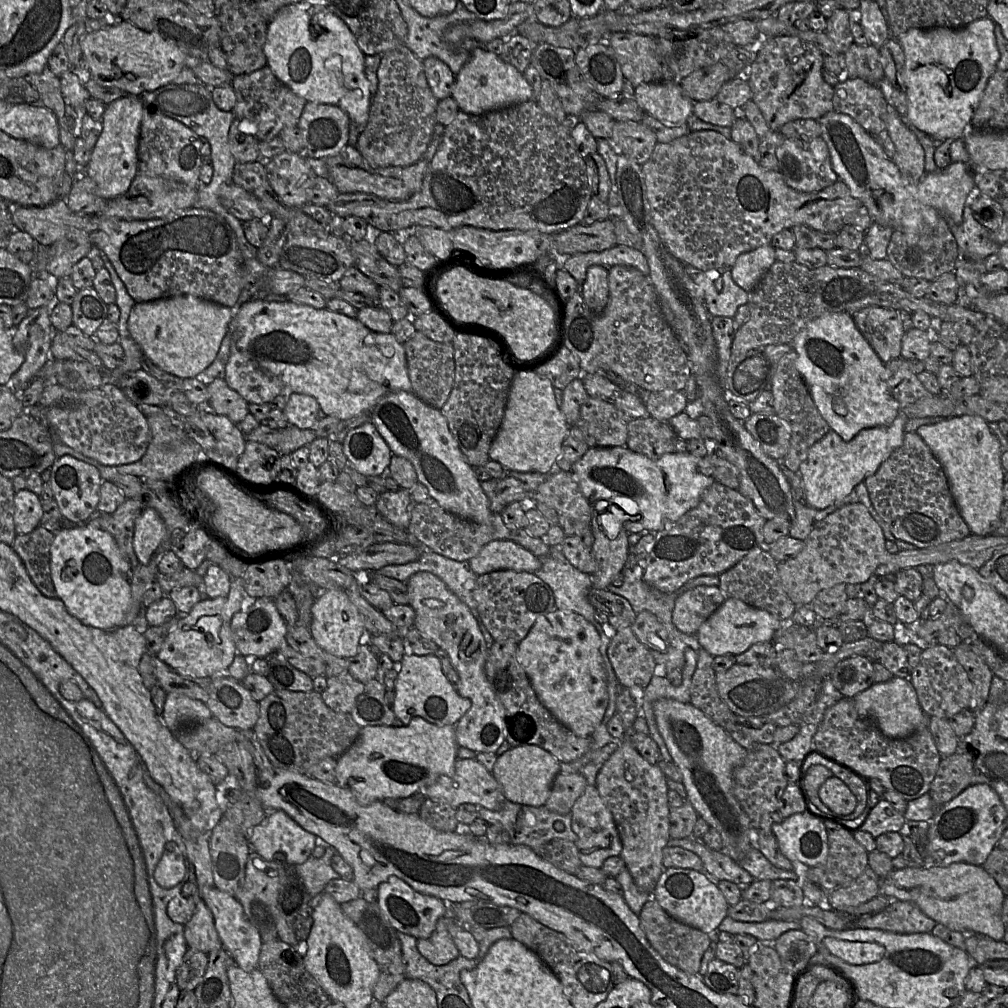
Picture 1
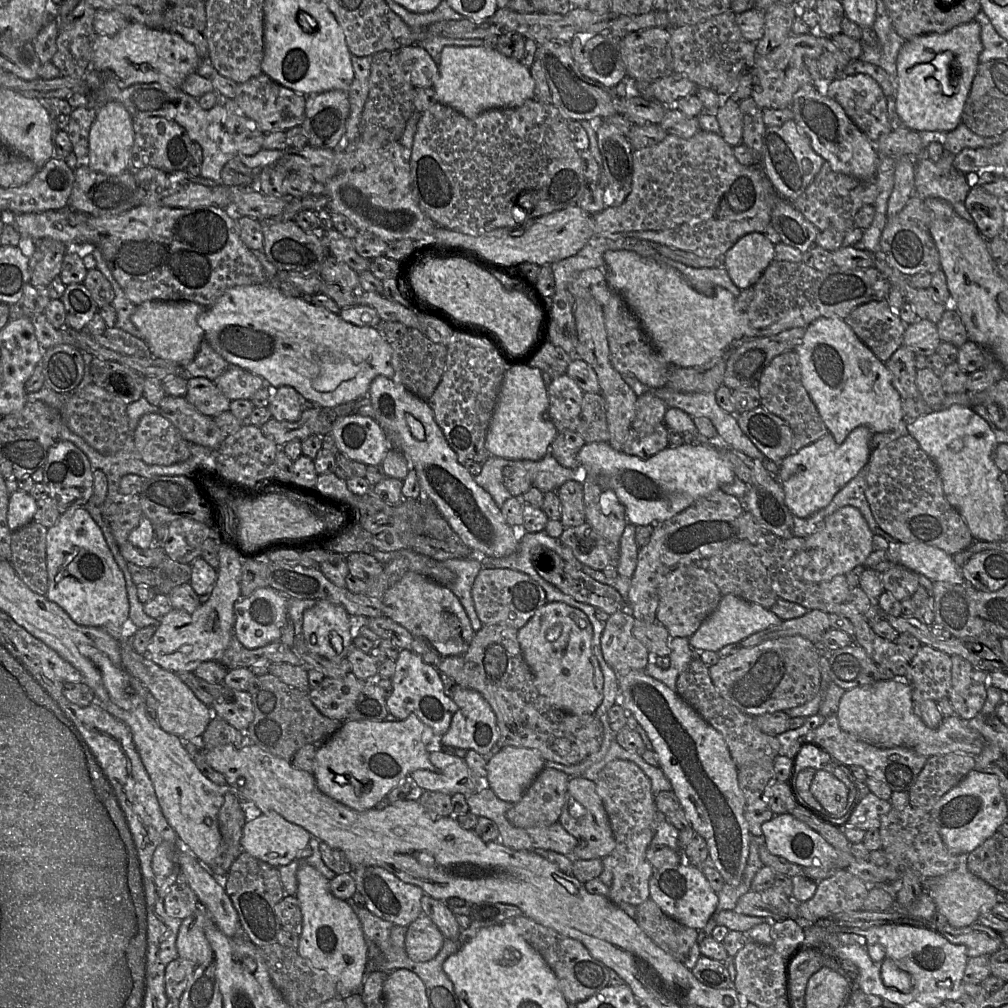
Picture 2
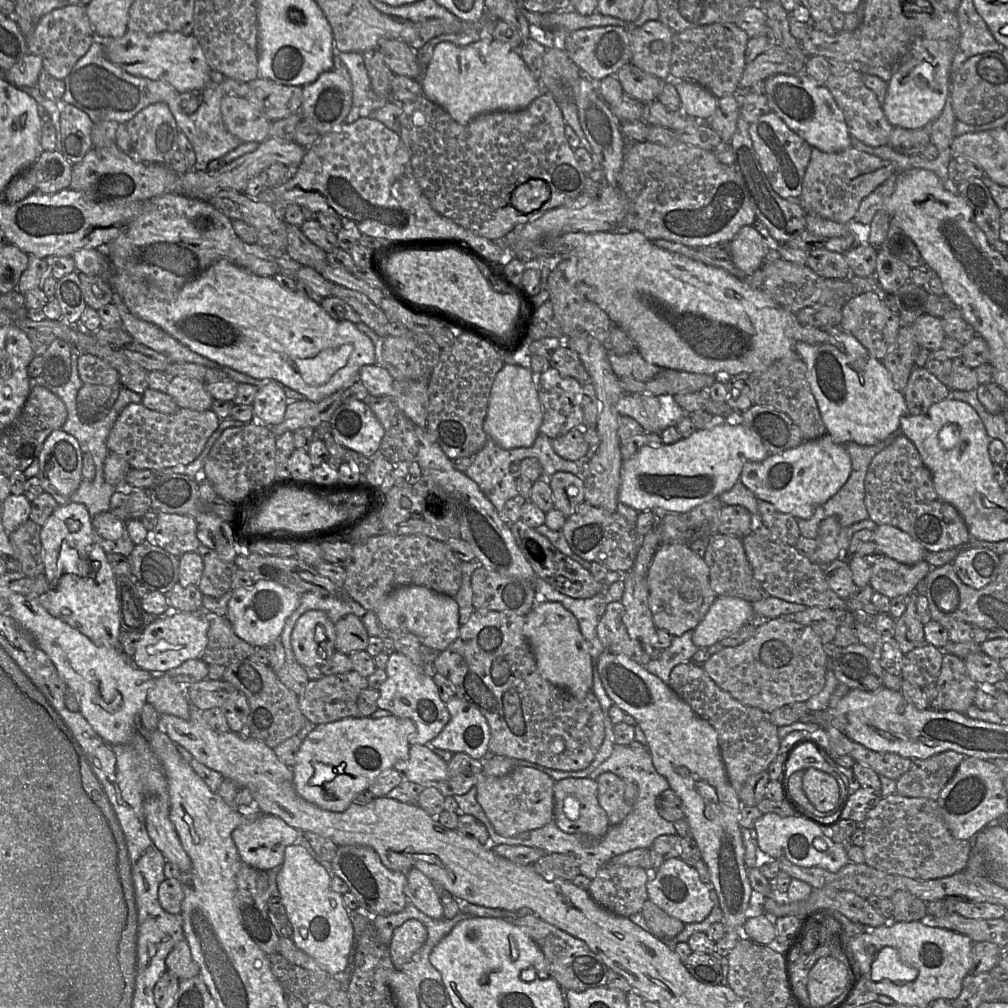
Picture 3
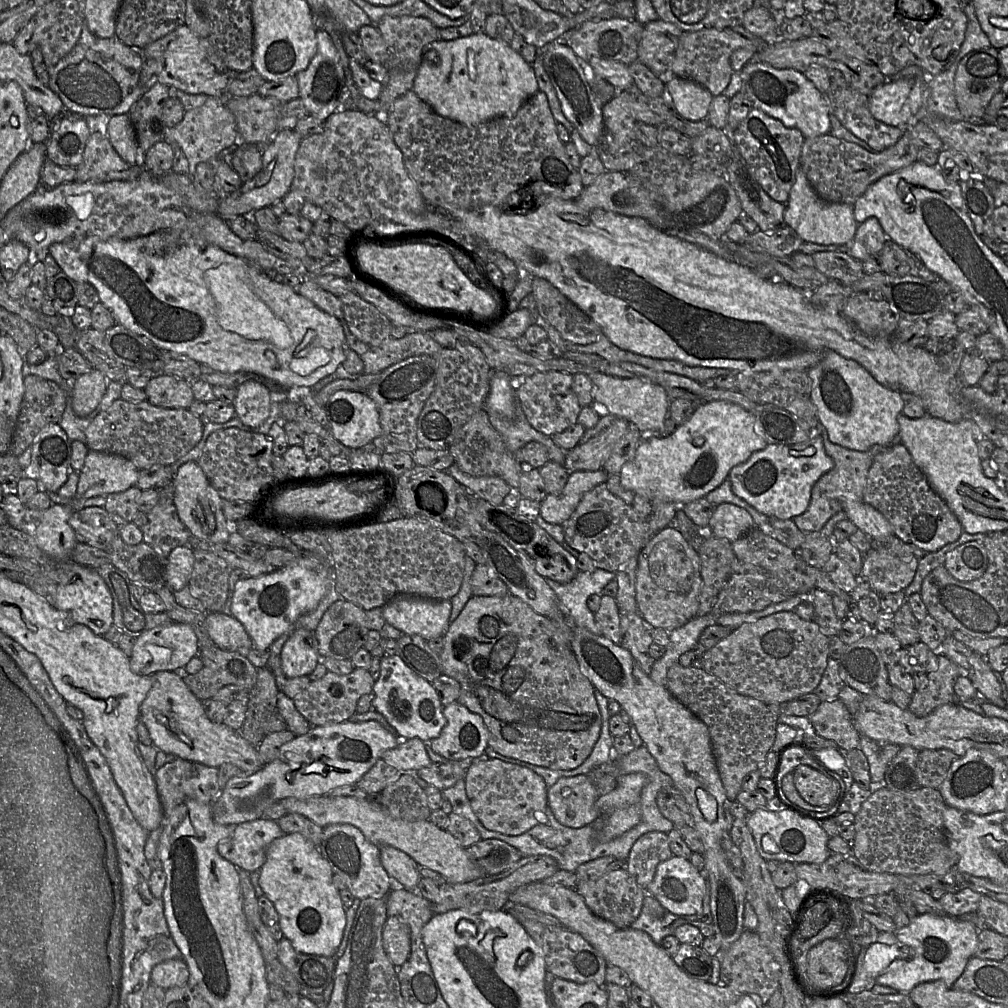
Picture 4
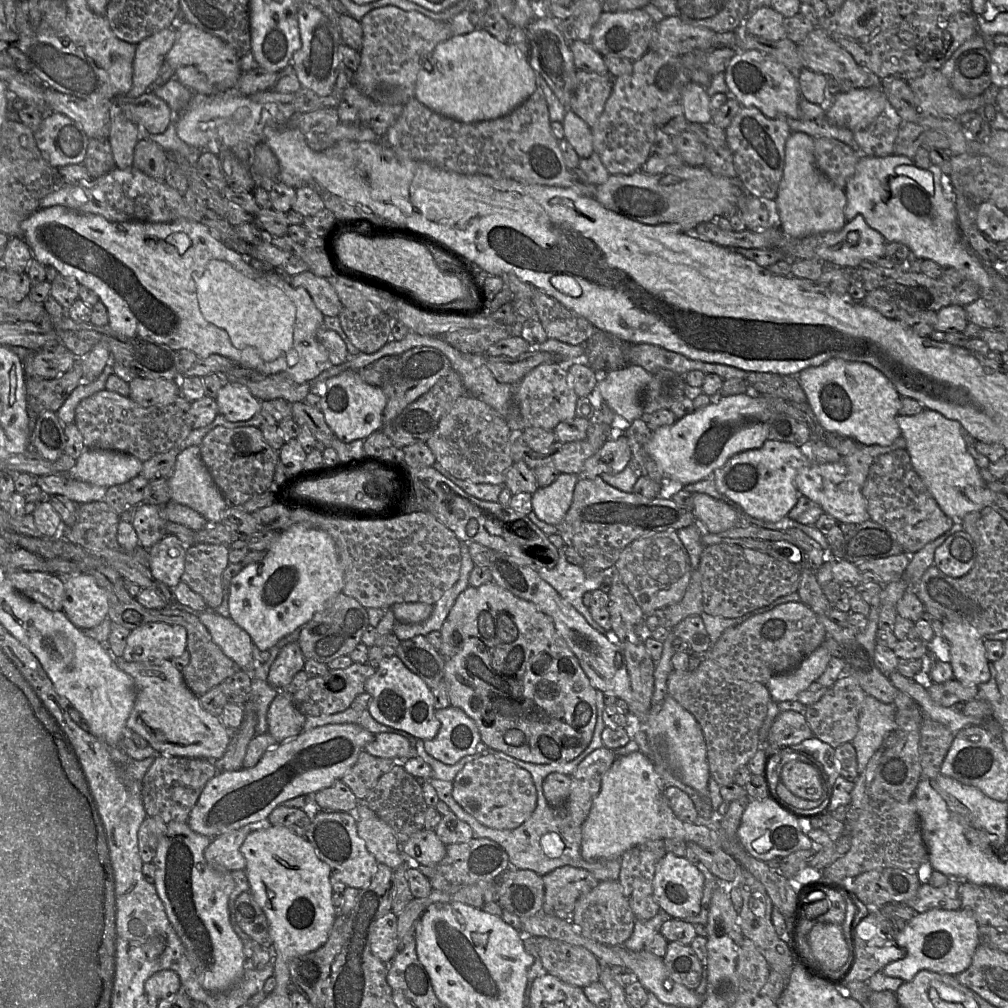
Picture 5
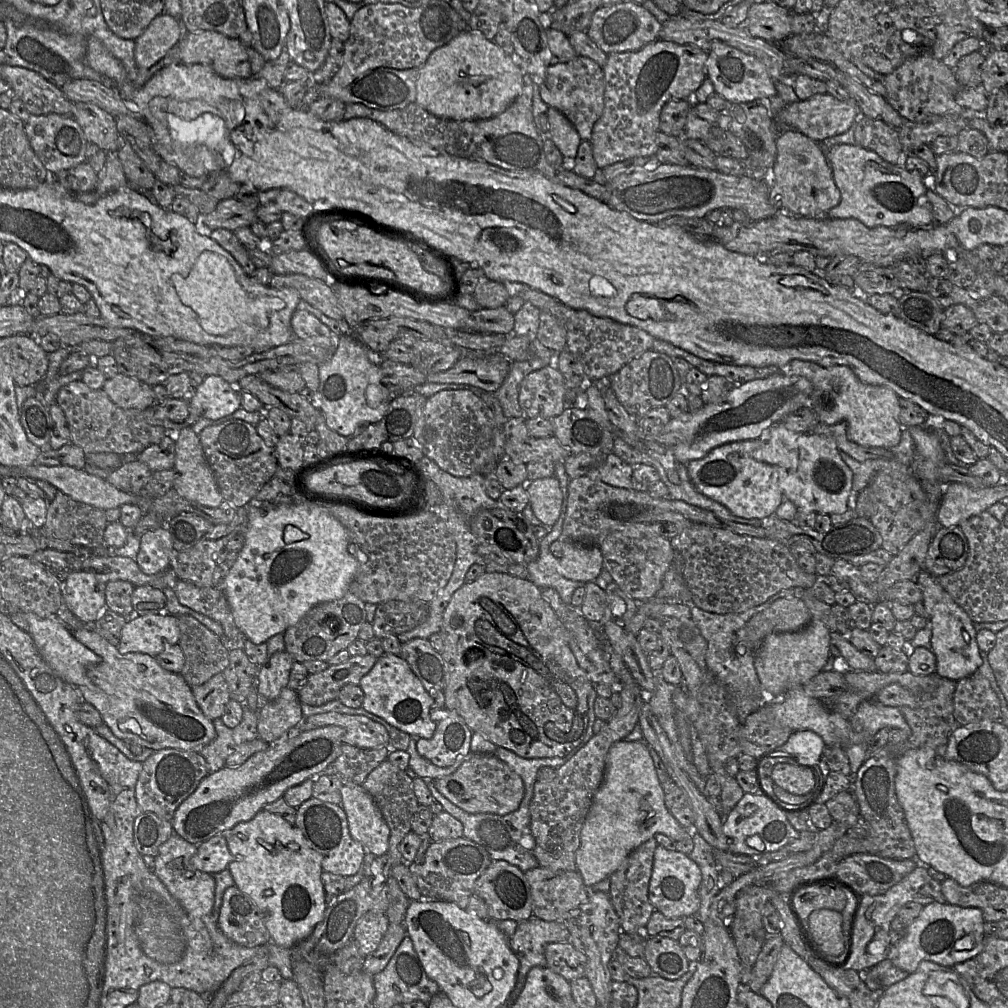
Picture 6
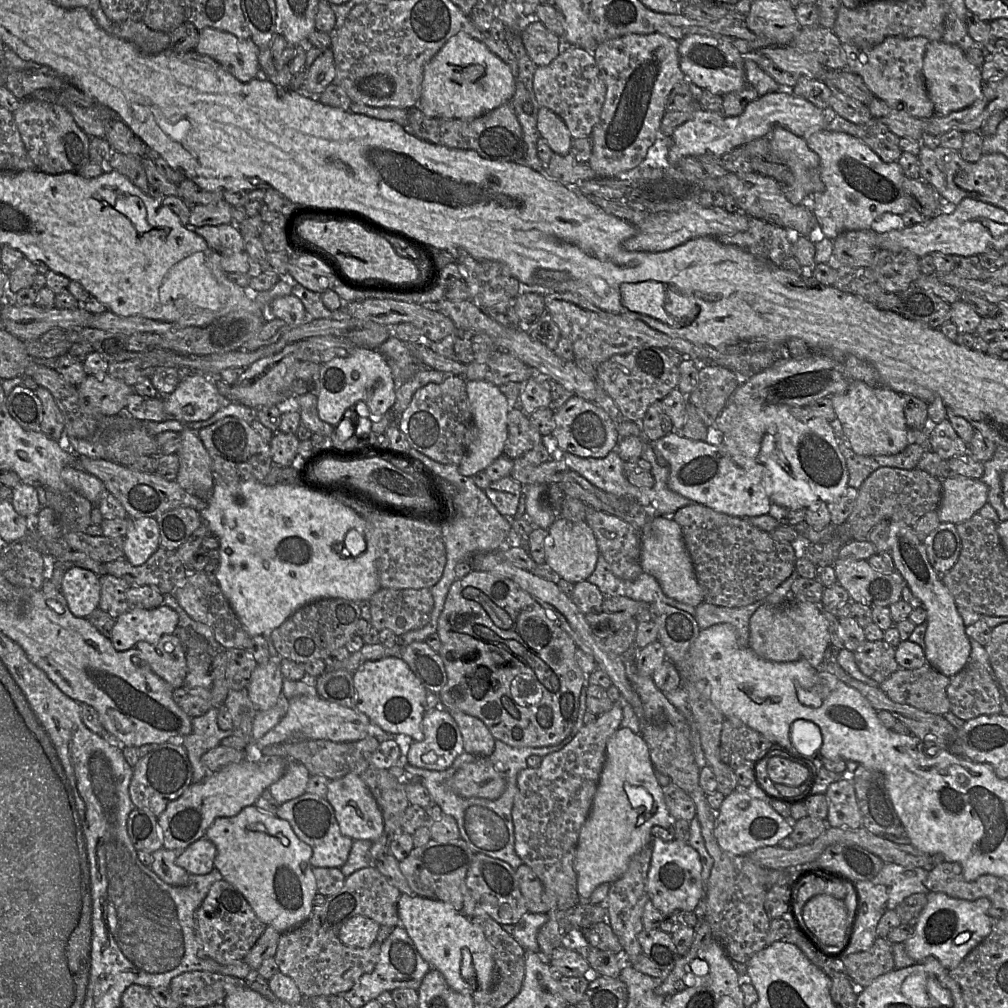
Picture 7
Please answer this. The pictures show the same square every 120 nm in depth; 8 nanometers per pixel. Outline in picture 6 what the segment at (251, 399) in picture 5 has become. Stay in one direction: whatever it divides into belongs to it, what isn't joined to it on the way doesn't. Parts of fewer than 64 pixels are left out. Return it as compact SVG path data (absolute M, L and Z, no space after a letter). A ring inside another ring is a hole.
M207 375L188 396L194 421L205 418L218 420L241 408L240 390L216 375Z

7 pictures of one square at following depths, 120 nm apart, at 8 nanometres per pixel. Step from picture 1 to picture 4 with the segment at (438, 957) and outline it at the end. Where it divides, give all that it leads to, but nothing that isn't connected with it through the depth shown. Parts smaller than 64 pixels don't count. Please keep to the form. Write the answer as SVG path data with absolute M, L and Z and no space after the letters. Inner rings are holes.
M395 916L387 917L382 932L383 948L392 964L399 968L409 957L411 937L409 927Z

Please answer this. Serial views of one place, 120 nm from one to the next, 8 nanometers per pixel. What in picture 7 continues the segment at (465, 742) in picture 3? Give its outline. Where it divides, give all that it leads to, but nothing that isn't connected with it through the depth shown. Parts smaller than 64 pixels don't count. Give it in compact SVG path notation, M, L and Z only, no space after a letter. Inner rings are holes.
M435 709L425 714L422 731L424 739L421 742L413 741L408 750L407 761L410 765L444 771L464 753L461 731L447 710Z

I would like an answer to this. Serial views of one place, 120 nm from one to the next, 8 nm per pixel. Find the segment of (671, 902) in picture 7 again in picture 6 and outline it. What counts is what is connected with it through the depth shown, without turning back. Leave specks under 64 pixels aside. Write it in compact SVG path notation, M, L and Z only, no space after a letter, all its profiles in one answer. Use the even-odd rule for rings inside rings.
M662 845L656 847L649 883L649 900L655 910L667 918L693 916L700 907L699 888L701 882L701 870L688 855L677 850L668 850Z

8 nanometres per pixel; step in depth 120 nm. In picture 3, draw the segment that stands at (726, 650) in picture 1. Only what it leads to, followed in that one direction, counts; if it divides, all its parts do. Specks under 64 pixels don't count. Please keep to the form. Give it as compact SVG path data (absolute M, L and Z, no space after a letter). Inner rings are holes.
M730 596L717 597L693 630L692 641L698 648L708 648L731 636L754 618L749 601Z

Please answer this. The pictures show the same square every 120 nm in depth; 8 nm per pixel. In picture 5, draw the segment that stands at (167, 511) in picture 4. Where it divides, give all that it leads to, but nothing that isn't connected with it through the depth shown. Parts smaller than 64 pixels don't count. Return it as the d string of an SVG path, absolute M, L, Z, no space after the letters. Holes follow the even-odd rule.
M141 503L137 506L135 511L132 525L137 533L139 544L143 546L145 549L151 548L154 544L156 544L161 538L163 538L166 534L165 532L165 524L169 522L163 518L163 506L157 506L153 504Z

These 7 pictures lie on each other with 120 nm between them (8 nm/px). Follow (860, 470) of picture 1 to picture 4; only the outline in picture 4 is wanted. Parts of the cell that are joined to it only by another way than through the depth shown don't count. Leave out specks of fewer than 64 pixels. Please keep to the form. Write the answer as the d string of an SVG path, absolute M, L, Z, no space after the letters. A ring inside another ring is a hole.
M817 431L804 443L792 445L767 444L767 446L754 452L745 462L730 470L728 480L731 482L733 492L760 513L770 518L793 519L803 514L811 499L811 492L818 480L834 466L834 462L824 449L823 440Z

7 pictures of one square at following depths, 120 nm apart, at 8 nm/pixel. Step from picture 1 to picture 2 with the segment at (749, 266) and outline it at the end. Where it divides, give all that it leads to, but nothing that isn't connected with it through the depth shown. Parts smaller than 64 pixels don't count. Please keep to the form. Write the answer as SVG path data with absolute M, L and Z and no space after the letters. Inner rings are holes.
M763 233L741 237L724 255L723 266L740 289L753 287L775 258L775 245Z

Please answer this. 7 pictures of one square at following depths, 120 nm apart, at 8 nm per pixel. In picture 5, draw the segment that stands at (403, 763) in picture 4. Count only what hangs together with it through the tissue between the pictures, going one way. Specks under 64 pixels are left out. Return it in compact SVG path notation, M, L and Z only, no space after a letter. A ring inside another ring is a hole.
M394 733L376 734L374 740L368 743L364 750L380 758L408 759L417 756L412 741Z

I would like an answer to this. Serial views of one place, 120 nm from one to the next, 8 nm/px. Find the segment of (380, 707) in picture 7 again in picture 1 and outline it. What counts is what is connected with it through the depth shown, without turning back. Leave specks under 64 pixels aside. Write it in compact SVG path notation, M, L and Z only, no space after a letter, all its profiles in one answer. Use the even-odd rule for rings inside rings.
M406 653L398 664L393 711L404 725L413 717L422 717L437 726L455 724L470 709L471 701L460 696L444 674L440 660L435 655L418 656Z

